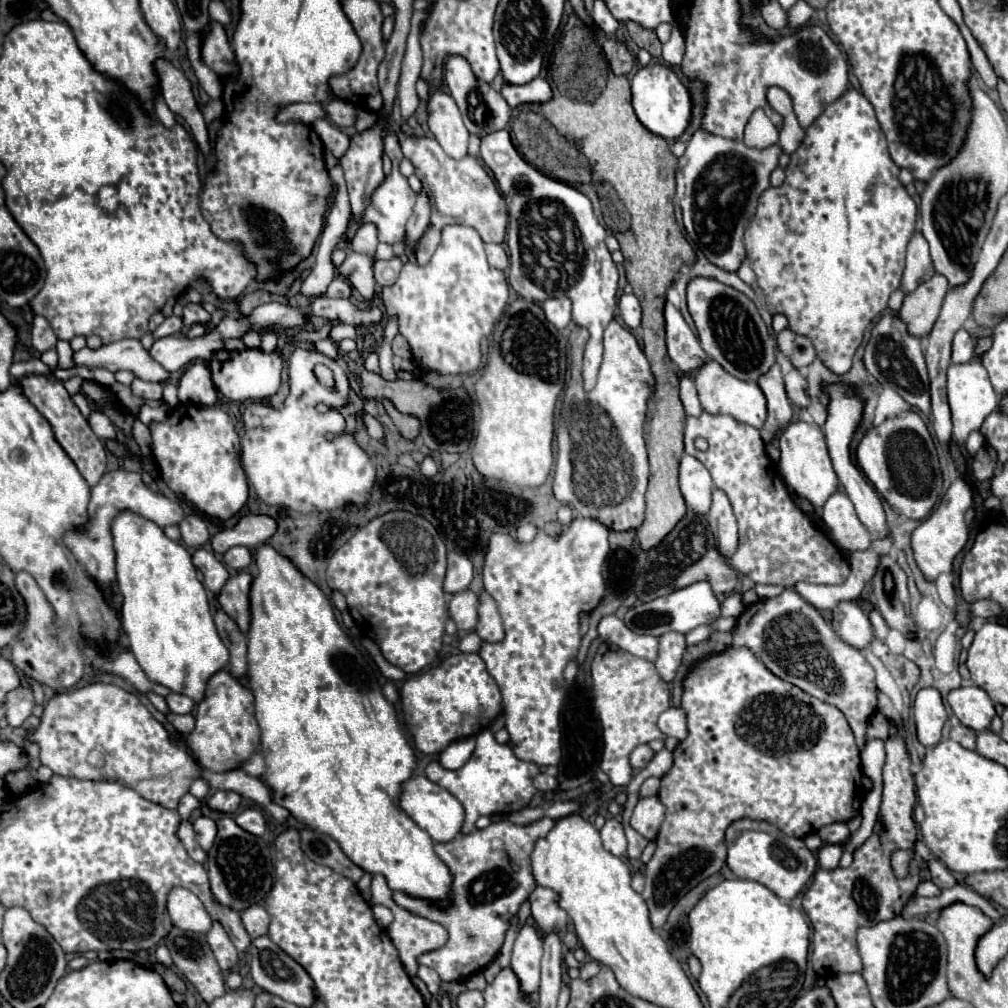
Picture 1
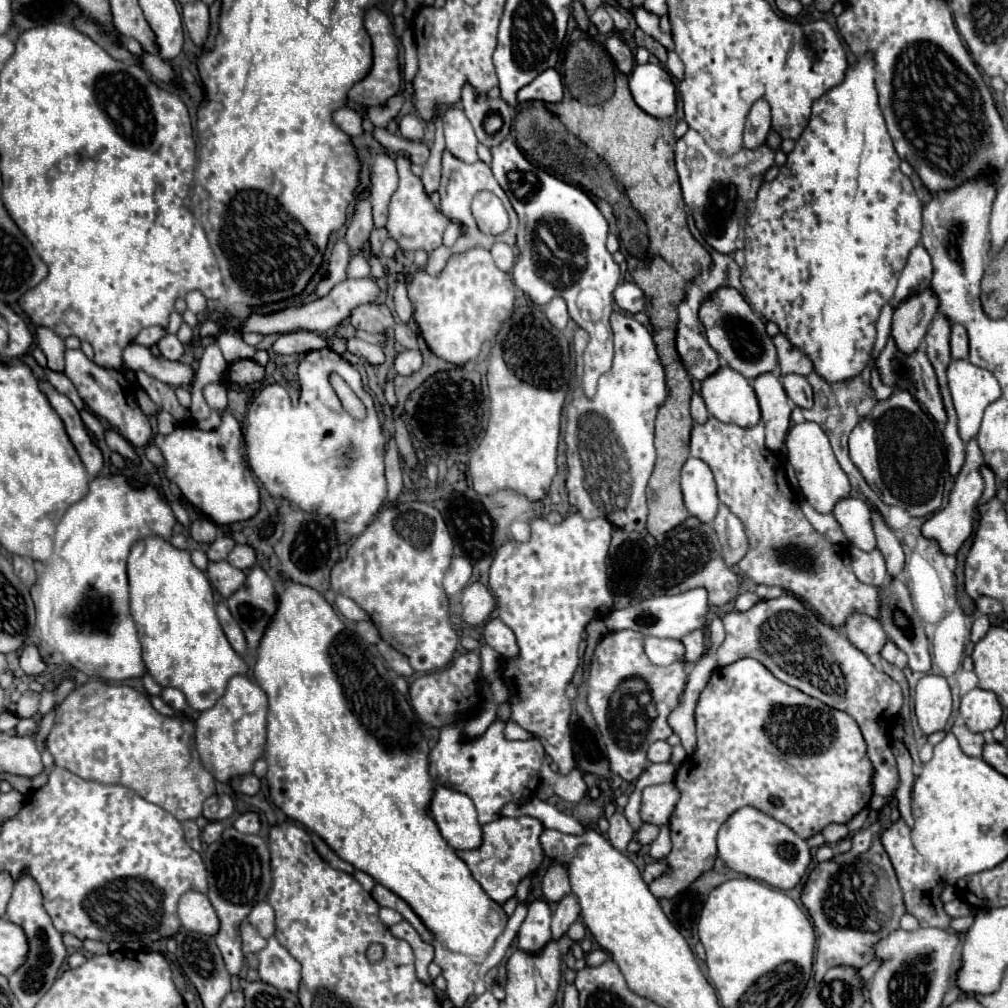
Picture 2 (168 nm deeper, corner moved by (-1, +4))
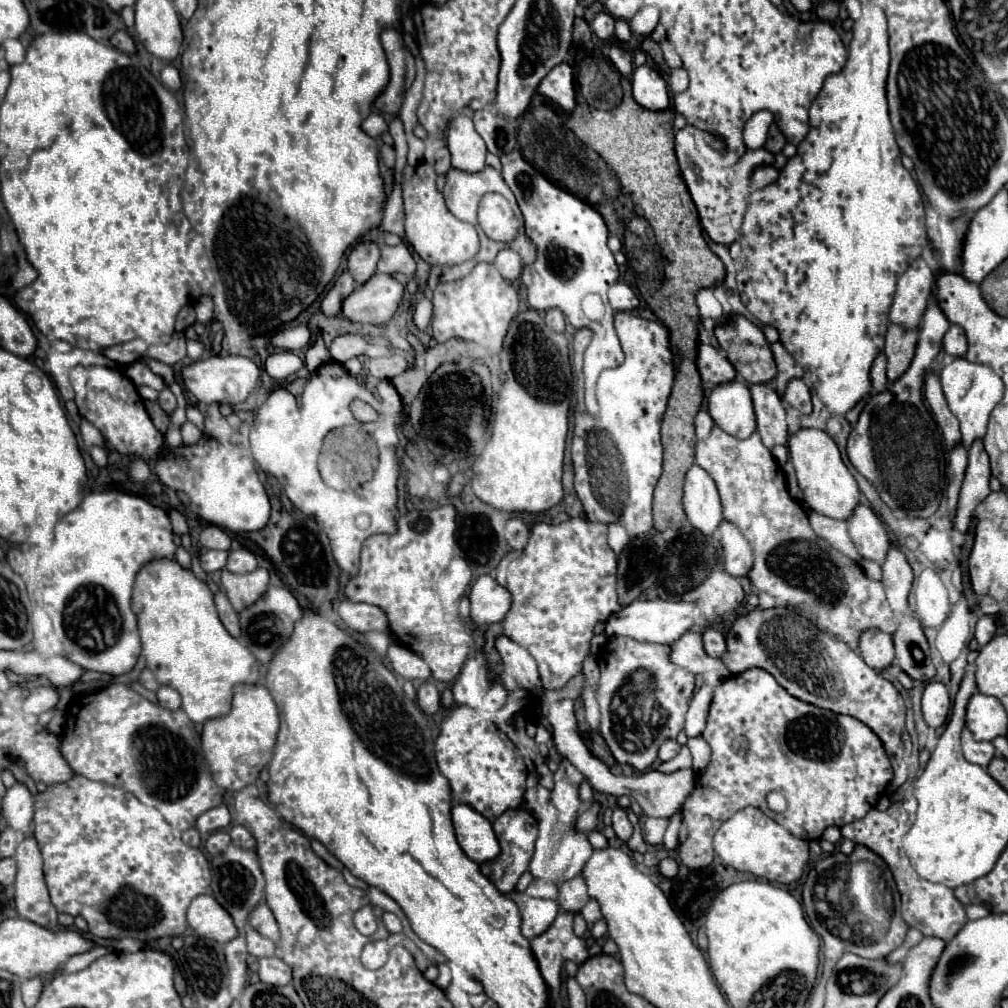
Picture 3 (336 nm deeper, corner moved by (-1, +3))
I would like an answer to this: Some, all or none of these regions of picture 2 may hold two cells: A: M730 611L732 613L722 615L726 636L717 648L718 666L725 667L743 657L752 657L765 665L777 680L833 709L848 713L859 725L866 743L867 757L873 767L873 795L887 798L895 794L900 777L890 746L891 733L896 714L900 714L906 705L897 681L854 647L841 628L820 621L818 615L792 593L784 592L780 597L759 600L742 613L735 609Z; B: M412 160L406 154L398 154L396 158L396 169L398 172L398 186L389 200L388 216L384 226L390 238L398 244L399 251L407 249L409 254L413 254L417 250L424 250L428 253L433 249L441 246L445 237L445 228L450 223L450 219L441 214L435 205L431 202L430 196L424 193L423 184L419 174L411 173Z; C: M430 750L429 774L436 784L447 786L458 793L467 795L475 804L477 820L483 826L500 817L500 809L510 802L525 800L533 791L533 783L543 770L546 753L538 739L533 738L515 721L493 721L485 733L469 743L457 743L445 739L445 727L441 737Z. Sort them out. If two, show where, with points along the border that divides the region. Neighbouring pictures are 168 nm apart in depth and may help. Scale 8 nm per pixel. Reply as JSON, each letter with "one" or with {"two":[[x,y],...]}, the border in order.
{"A":"one","B":"one","C":{"two":[[505,723],[502,732],[507,738],[532,738]]}}

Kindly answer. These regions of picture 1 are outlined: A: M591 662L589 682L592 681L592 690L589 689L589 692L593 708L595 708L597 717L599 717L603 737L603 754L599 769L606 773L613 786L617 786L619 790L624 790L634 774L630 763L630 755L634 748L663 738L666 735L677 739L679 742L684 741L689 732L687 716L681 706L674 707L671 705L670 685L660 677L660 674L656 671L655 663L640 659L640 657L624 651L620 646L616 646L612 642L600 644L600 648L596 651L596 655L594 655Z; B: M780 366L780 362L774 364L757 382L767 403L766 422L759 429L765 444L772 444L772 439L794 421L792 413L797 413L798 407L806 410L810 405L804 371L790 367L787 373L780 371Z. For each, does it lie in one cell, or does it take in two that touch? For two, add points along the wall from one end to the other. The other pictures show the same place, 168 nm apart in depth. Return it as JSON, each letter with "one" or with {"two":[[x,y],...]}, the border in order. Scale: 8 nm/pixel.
{"A":{"two":[[671,706],[664,710],[657,718],[657,726],[663,735]]},"B":{"two":[[784,371],[782,377],[785,394],[796,409]]}}

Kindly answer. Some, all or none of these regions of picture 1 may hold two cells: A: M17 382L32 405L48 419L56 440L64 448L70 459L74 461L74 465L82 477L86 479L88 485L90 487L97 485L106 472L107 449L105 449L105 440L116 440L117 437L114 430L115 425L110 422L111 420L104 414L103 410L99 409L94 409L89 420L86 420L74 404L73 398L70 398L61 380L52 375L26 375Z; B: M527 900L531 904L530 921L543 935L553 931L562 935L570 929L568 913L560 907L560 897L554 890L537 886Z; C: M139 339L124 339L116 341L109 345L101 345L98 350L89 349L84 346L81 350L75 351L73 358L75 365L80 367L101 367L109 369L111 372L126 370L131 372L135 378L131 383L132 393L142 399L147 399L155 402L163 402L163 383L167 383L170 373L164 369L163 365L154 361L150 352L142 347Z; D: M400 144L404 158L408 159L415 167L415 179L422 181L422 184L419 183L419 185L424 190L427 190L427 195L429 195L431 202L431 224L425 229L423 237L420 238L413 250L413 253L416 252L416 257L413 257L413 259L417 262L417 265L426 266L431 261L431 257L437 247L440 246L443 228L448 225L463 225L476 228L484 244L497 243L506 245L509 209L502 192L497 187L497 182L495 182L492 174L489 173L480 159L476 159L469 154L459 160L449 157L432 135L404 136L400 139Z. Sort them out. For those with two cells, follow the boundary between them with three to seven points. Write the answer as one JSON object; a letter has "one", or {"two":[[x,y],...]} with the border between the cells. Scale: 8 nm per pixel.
{"A":{"two":[[88,420],[87,423],[91,430],[104,440]]},"B":"one","C":{"two":[[135,378],[149,380],[162,383]]},"D":"one"}

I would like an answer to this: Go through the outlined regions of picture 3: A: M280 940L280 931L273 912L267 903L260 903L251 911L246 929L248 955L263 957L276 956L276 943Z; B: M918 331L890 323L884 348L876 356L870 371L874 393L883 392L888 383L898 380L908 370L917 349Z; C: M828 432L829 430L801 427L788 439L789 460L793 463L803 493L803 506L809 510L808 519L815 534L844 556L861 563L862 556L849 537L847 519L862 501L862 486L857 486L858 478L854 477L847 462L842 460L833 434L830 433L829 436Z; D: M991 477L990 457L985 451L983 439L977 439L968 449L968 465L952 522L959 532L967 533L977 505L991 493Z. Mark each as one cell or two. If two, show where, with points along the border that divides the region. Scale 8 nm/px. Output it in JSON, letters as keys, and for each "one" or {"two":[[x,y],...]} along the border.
{"A":{"two":[[248,926],[253,927],[275,943]]},"B":{"two":[[882,350],[886,358],[886,378],[889,381]]},"C":{"two":[[809,511],[816,511],[829,517],[846,521]]},"D":"one"}

